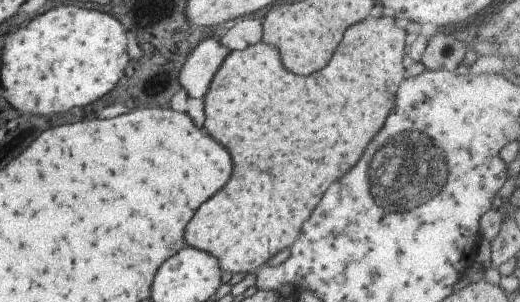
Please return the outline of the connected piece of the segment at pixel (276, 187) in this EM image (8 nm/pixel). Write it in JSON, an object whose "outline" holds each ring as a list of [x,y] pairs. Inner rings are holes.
{"outline":[[[394,16],[366,18],[352,24],[346,28],[332,60],[310,76],[286,72],[278,60],[276,48],[266,46],[266,43],[228,51],[202,100],[206,116],[204,128],[230,152],[232,174],[208,202],[198,206],[184,228],[184,240],[194,248],[210,252],[218,259],[221,270],[227,270],[232,275],[237,272],[253,274],[278,250],[288,248],[298,238],[302,222],[308,218],[316,200],[320,200],[326,184],[332,184],[338,180],[338,174],[346,174],[352,168],[368,140],[384,124],[384,118],[392,108],[394,92],[404,78],[404,34],[404,30],[394,25]],[[286,160],[294,164],[288,170]],[[278,164],[282,164],[284,170],[278,168]]]}

